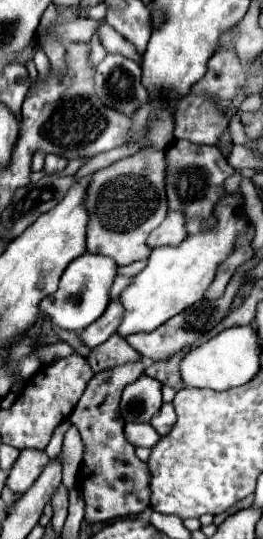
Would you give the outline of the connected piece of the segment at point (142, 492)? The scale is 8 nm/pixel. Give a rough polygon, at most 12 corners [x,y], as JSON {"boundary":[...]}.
{"boundary":[[146,365],[96,373],[70,415],[90,523],[140,515],[150,471],[120,397]]}

